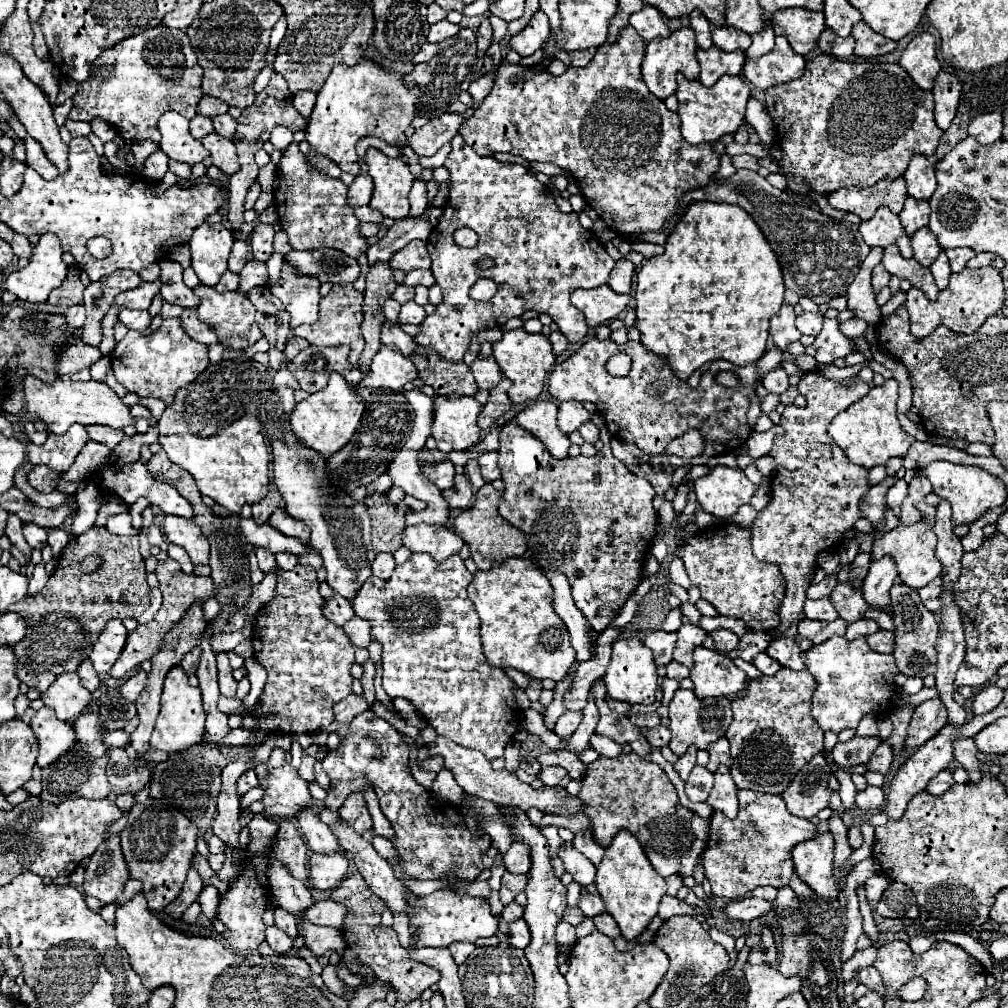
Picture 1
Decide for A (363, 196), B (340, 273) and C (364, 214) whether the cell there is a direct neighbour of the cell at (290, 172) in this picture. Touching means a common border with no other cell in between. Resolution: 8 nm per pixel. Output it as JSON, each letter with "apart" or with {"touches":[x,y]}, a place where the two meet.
{"A":{"touches":[346,199]},"B":{"touches":[326,247]},"C":{"touches":[356,216]}}

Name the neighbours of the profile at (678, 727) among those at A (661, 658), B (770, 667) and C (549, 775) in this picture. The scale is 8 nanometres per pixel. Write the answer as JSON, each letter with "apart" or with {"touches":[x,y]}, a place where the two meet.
{"A":"apart","B":"apart","C":"apart"}

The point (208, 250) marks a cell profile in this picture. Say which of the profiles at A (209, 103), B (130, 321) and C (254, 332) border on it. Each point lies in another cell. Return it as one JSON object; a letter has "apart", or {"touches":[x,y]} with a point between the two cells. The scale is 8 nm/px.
{"A":"apart","B":"apart","C":{"touches":[207,284]}}

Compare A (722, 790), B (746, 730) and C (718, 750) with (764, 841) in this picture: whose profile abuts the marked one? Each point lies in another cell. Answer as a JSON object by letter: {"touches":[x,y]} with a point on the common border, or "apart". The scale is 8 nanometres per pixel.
{"A":{"touches":[736,813]},"B":{"touches":[760,791]},"C":"apart"}

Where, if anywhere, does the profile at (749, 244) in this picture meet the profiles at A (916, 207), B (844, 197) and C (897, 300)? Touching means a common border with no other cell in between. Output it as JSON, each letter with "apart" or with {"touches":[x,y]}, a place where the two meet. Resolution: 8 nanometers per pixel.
{"A":"apart","B":"apart","C":"apart"}

